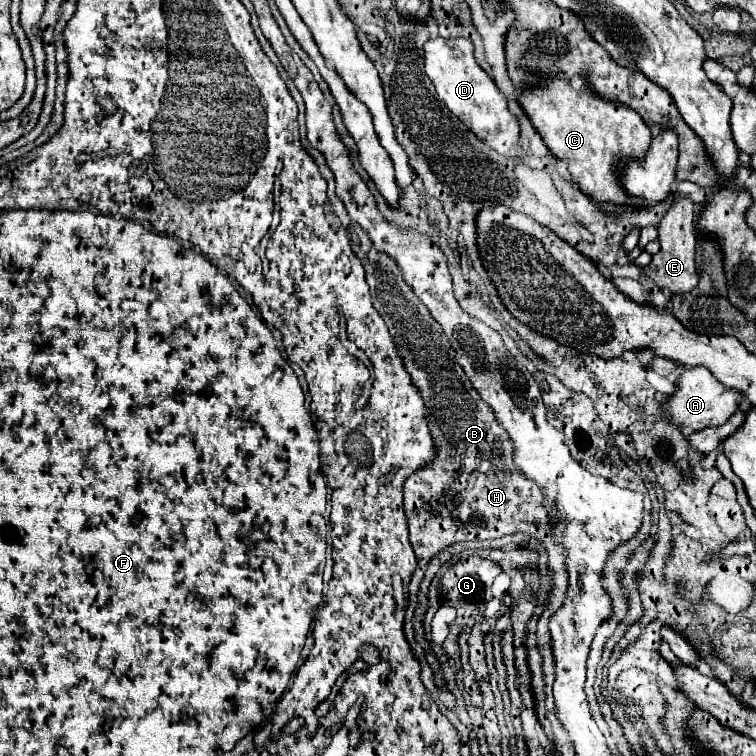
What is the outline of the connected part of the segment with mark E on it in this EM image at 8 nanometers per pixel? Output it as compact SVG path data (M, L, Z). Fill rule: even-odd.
M677 195L673 205L665 211L659 221L659 241L661 251L653 255L653 261L643 267L643 275L647 275L657 287L667 289L671 295L679 291L689 291L697 285L695 273L695 203L689 197Z

